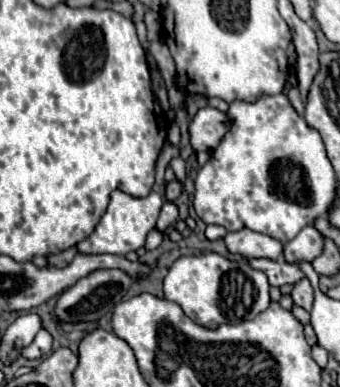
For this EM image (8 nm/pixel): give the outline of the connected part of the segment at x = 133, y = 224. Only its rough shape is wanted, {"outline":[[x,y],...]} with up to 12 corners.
{"outline":[[115,189],[81,253],[125,255],[145,245],[163,195]]}

